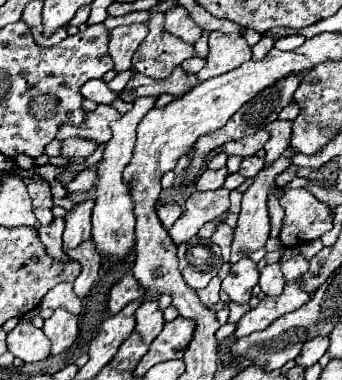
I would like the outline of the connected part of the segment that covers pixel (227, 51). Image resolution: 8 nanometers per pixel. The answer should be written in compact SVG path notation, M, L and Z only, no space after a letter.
M210 33L210 55L206 57L206 65L202 71L196 73L200 81L212 79L216 75L222 75L226 71L232 71L240 67L242 63L250 61L252 49L248 47L246 39L238 33L226 35L226 33Z

